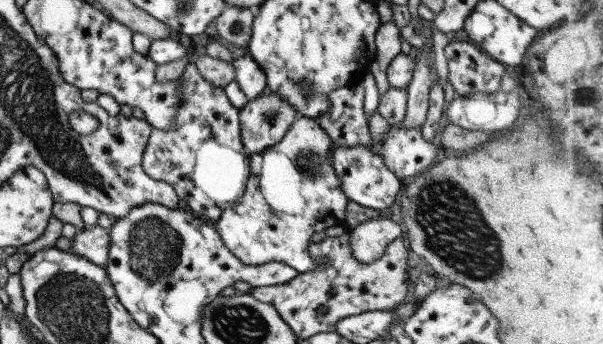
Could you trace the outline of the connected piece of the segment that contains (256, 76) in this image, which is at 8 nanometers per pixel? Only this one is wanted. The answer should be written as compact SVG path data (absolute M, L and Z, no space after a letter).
M248 52L231 61L234 80L248 100L256 98L266 89L266 77L261 68L253 61Z

